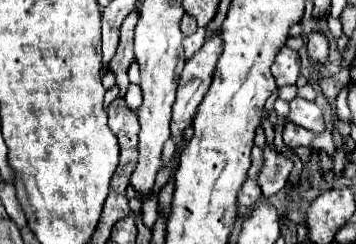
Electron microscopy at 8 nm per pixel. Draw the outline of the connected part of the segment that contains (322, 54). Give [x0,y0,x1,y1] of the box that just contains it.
[308,30,328,62]

